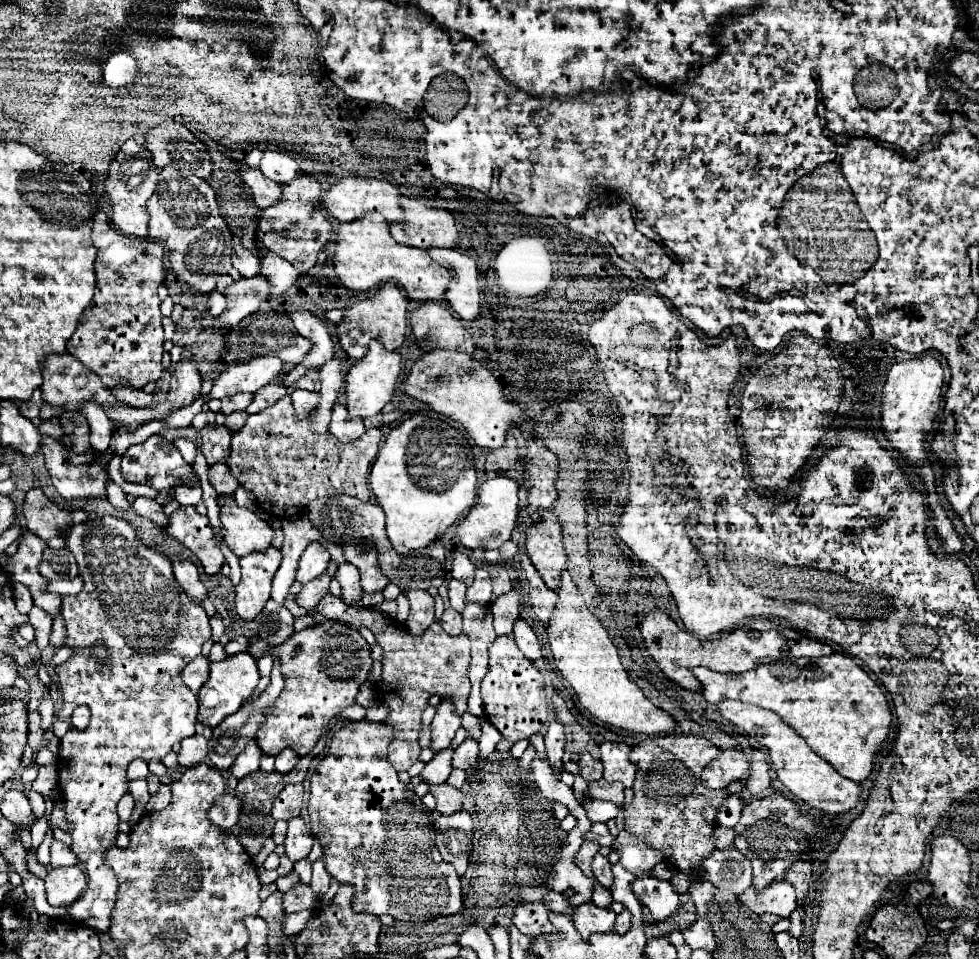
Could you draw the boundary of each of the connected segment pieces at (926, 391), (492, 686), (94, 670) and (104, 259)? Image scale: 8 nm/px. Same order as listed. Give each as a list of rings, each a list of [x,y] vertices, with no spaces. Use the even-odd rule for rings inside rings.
[[[932,354],[898,362],[888,372],[880,408],[882,428],[888,432],[886,436],[892,440],[892,448],[904,452],[912,464],[922,462],[922,454],[928,454],[928,446],[936,436],[934,422],[940,410],[942,386],[944,386],[944,368]]]
[[[498,636],[490,646],[488,674],[482,680],[484,714],[502,732],[502,742],[496,746],[498,752],[508,752],[518,740],[530,738],[540,732],[548,720],[548,702],[544,694],[544,678],[534,664],[518,650],[512,636]]]
[[[112,516],[88,520],[84,524],[72,526],[64,538],[68,550],[78,562],[78,574],[84,578],[84,590],[78,596],[62,598],[62,614],[66,620],[64,646],[78,648],[80,652],[72,654],[64,664],[56,666],[56,674],[62,686],[62,708],[58,710],[58,718],[70,722],[70,716],[78,704],[86,704],[92,714],[86,730],[76,730],[74,726],[68,728],[66,736],[60,740],[58,756],[58,790],[60,796],[64,796],[68,834],[72,838],[70,850],[86,866],[88,874],[88,888],[70,906],[70,916],[78,924],[84,924],[96,932],[106,932],[110,926],[110,912],[116,902],[118,880],[114,870],[106,866],[104,854],[116,844],[120,822],[116,806],[120,798],[128,794],[130,784],[126,778],[126,768],[134,758],[162,760],[172,752],[174,744],[194,734],[194,726],[198,722],[198,698],[182,682],[180,672],[202,652],[202,644],[210,640],[210,622],[204,608],[190,602],[184,588],[174,578],[172,562],[156,550],[146,548],[136,538],[136,530],[126,520]],[[144,562],[148,562],[148,570],[152,570],[152,590],[160,590],[160,594],[164,594],[164,602],[176,602],[176,630],[172,630],[172,638],[168,638],[164,646],[156,646],[156,642],[160,642],[160,638],[164,638],[164,630],[172,626],[172,622],[168,622],[168,614],[136,614],[136,610],[124,610],[124,598],[132,598],[132,594],[136,594],[136,578],[140,578],[140,566],[144,566]],[[94,642],[104,642],[110,648],[108,664],[100,664],[96,658],[88,656],[86,648]]]
[[[98,210],[94,216],[92,240],[98,250],[94,262],[96,290],[76,332],[68,340],[66,352],[98,374],[106,388],[114,388],[122,380],[142,388],[148,382],[156,382],[164,372],[164,330],[158,298],[158,286],[166,276],[164,246],[120,234],[104,210]]]

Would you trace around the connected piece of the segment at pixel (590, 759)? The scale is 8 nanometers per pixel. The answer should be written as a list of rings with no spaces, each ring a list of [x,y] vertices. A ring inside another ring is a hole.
[[[582,754],[580,760],[580,774],[584,776],[586,782],[592,782],[592,780],[600,780],[602,778],[602,762],[596,760],[592,754]]]

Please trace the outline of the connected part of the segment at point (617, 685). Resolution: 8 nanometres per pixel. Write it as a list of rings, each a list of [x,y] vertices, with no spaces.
[[[564,574],[558,596],[556,612],[548,624],[548,640],[556,668],[576,690],[580,704],[592,716],[614,724],[616,728],[644,734],[672,734],[678,726],[676,720],[662,708],[654,706],[630,680],[608,632],[592,614],[588,614],[588,606],[584,606],[584,598],[576,594],[576,586],[572,586],[572,578],[568,578],[568,574]]]

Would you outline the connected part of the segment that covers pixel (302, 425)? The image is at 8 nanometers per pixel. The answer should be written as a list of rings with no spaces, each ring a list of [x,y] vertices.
[[[286,394],[270,408],[250,414],[244,428],[232,434],[226,464],[240,486],[256,496],[260,510],[280,520],[304,514],[308,502],[322,496],[348,494],[362,502],[372,496],[368,474],[382,440],[380,428],[368,428],[356,442],[342,444],[330,432],[314,434],[310,424],[310,414],[304,418],[294,416],[292,398]]]

